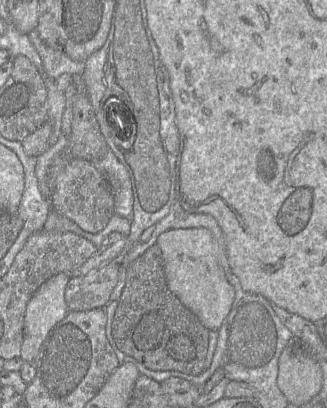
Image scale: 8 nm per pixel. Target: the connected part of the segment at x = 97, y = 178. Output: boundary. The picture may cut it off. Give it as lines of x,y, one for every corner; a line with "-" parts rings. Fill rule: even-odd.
74,159
57,177
51,195
51,210
76,223
82,230
97,234
115,214
114,197
103,174
89,161

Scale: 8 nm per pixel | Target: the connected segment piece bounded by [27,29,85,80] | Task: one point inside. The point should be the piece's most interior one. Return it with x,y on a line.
55,63

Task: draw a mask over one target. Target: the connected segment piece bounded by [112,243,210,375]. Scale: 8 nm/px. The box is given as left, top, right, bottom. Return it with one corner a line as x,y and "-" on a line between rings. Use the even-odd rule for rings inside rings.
154,244
128,268
112,322
113,340
126,356
153,371
204,372
210,331
169,290
162,252

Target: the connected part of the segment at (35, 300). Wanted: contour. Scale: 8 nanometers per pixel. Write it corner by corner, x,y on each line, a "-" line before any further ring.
59,273
45,281
27,304
20,358
31,363
49,332
69,313
65,289
71,273

